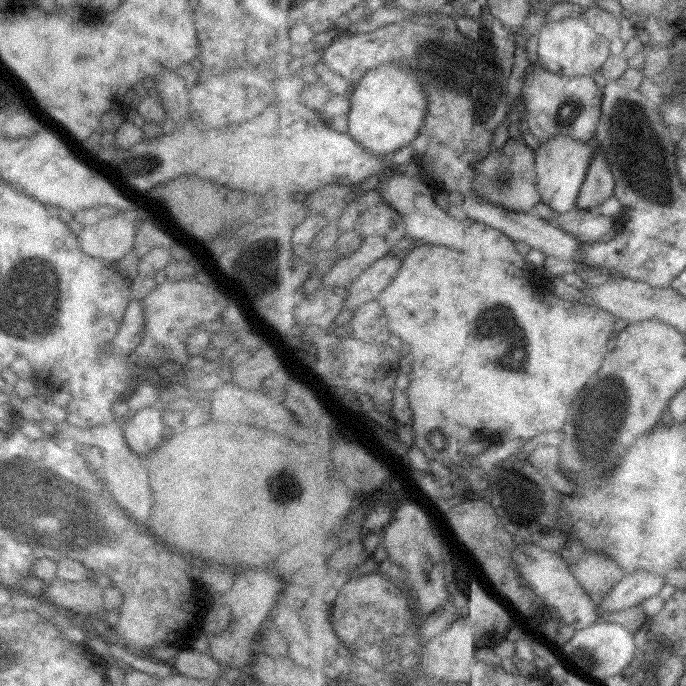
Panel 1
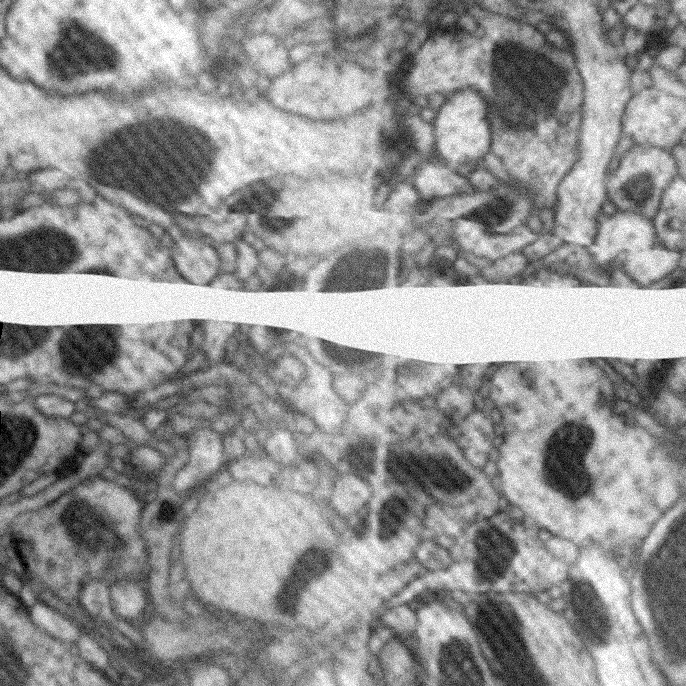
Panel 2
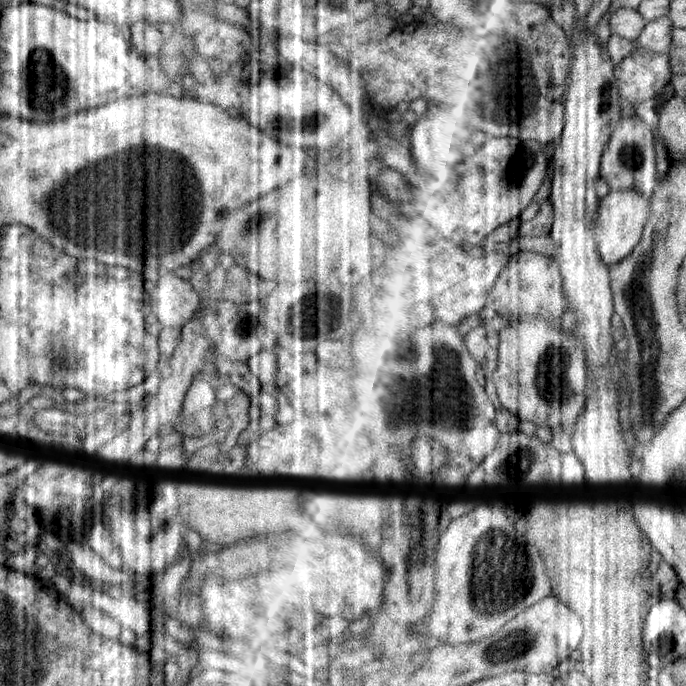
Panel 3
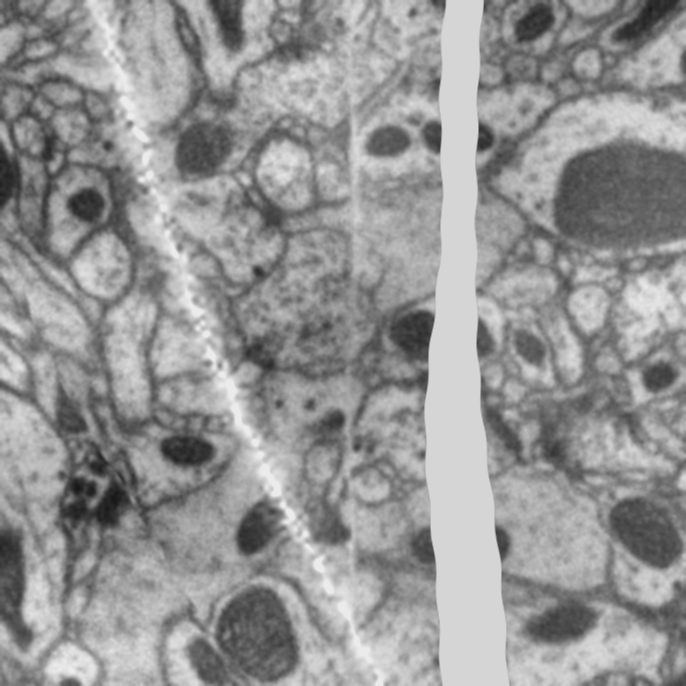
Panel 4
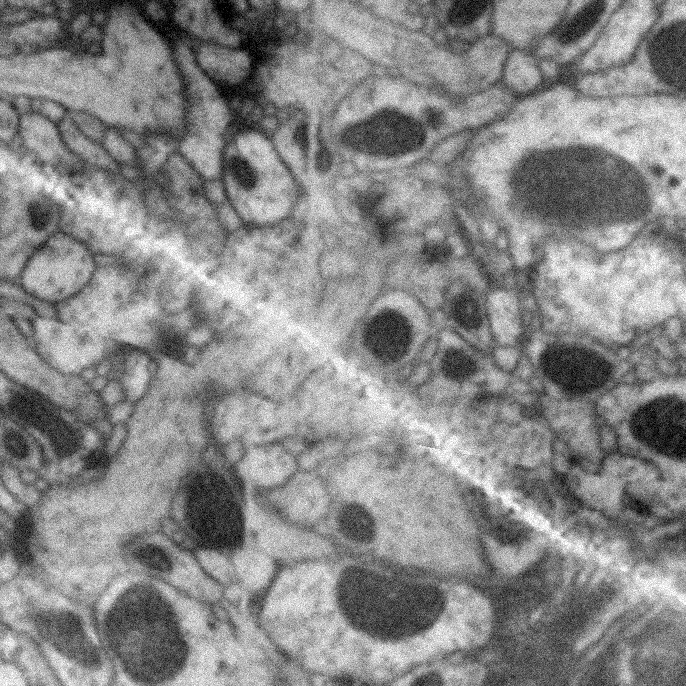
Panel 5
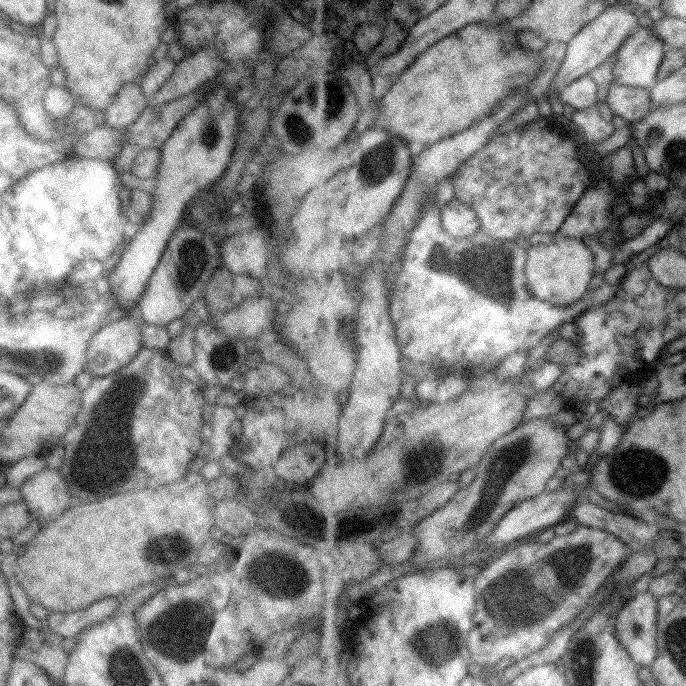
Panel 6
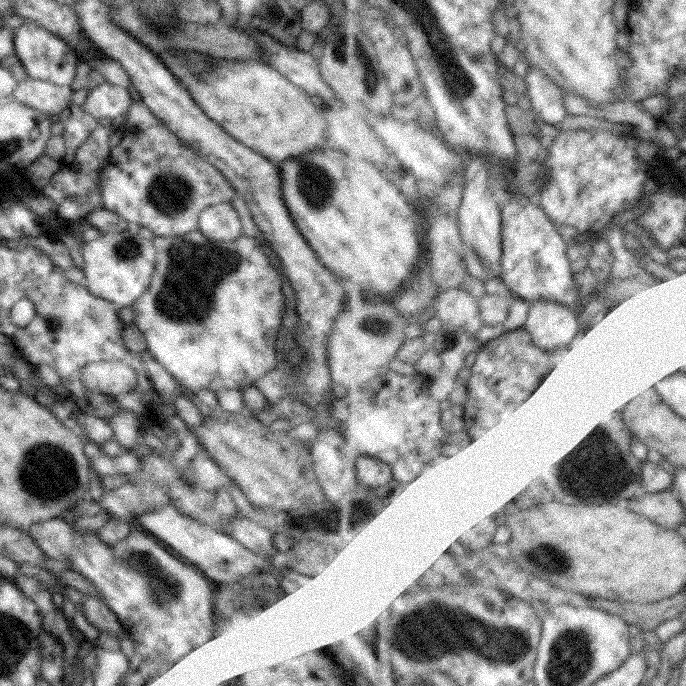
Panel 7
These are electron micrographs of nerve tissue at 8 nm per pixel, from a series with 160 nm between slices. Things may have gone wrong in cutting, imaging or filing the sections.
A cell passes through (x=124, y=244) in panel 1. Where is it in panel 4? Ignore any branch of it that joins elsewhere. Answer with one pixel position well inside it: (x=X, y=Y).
(x=589, y=307)

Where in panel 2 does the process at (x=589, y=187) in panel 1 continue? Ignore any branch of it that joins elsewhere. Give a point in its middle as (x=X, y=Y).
(x=675, y=226)

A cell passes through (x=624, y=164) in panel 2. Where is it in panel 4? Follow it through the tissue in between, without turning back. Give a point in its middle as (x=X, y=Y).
(x=78, y=199)

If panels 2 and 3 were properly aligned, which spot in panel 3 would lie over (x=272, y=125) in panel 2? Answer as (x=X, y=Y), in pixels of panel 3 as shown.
(x=255, y=138)

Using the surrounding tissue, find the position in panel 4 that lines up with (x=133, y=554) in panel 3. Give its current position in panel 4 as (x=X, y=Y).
(x=654, y=588)

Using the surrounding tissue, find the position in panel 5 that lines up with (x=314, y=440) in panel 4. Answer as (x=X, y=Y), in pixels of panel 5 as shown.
(x=212, y=411)

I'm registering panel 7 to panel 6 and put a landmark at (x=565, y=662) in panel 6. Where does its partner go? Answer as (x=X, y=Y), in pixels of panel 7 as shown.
(x=115, y=667)

